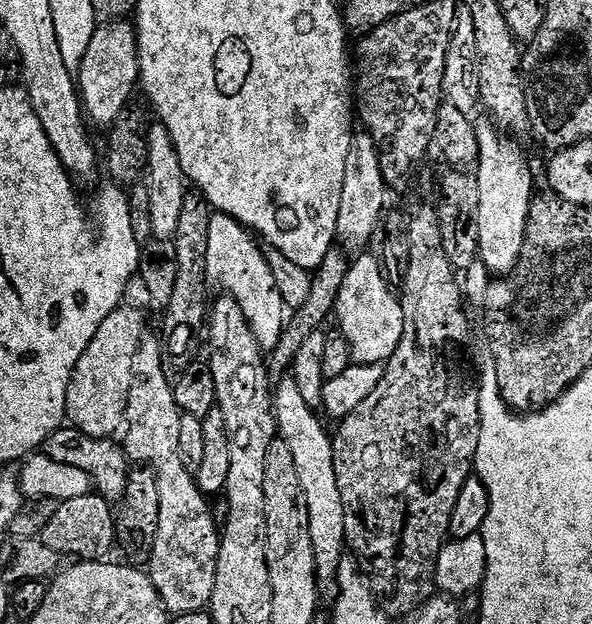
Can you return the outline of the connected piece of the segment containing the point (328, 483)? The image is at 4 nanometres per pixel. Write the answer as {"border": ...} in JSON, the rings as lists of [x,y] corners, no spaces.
{"border":[[[288,375],[274,386],[273,404],[278,436],[288,444],[293,460],[297,462],[297,476],[301,479],[301,487],[305,487],[309,503],[309,535],[313,535],[319,592],[324,598],[331,599],[339,592],[336,574],[349,549],[345,535],[345,503],[341,503],[337,467],[333,465],[333,437],[329,429],[327,433],[326,427],[319,422],[320,414],[311,409],[309,403],[305,403],[305,395],[301,395],[294,376]]]}

